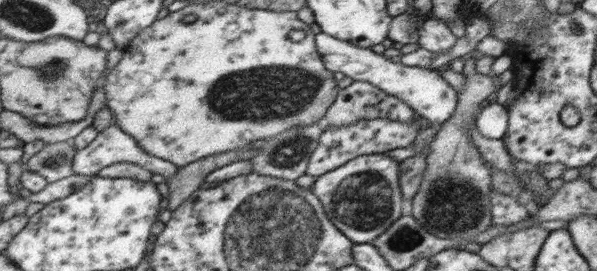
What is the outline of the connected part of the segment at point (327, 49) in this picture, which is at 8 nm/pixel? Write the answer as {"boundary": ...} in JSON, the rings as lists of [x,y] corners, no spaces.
{"boundary":[[[324,32],[315,36],[315,45],[328,70],[341,71],[354,81],[369,82],[386,94],[402,99],[402,102],[414,109],[418,118],[424,123],[445,123],[456,110],[457,90],[450,86],[448,81],[436,70],[393,62],[370,48],[356,46],[351,42],[333,38]]]}

